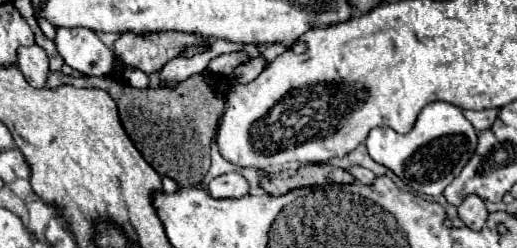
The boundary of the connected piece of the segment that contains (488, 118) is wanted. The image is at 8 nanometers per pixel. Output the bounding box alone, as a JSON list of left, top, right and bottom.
[463,108,499,130]

